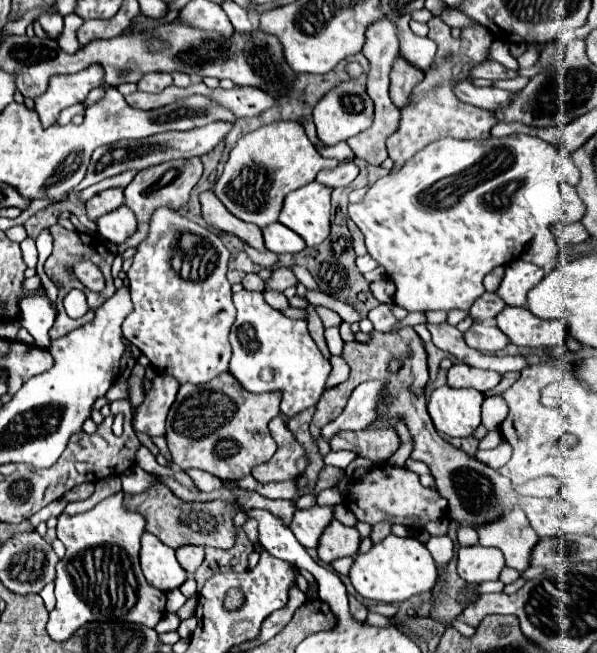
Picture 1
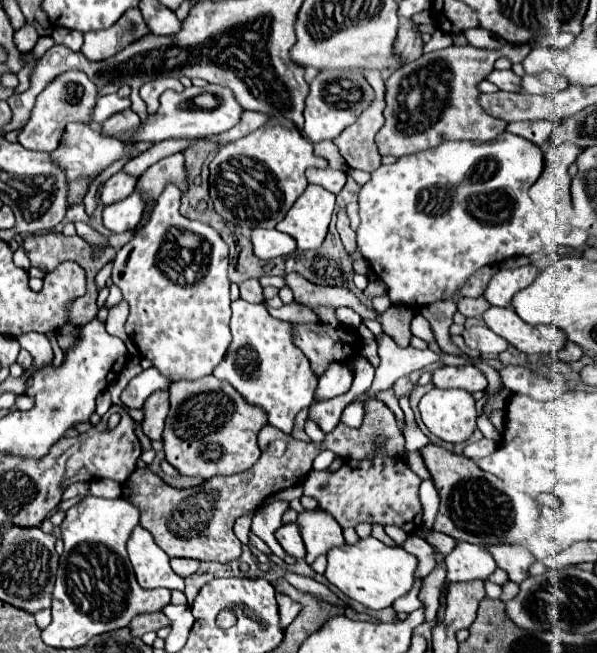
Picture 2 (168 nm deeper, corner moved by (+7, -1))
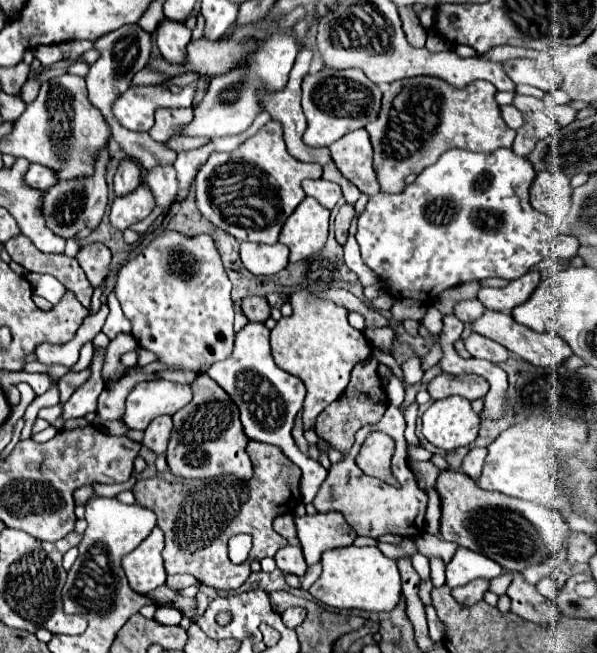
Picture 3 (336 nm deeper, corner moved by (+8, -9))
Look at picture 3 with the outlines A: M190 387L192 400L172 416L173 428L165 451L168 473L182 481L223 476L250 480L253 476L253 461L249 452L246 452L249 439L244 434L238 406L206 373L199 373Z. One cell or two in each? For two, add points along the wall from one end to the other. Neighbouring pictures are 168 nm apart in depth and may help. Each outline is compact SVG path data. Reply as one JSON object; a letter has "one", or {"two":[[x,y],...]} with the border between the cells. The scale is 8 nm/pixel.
{"A":"one"}

